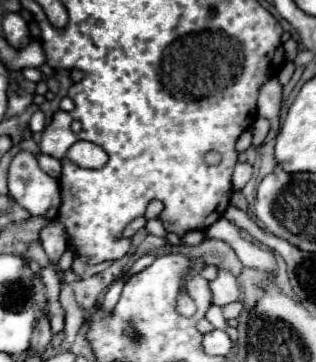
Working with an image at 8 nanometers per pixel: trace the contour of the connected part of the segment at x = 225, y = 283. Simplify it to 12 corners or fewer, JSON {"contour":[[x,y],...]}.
{"contour":[[224,267],[210,281],[212,305],[238,299],[236,279]]}

